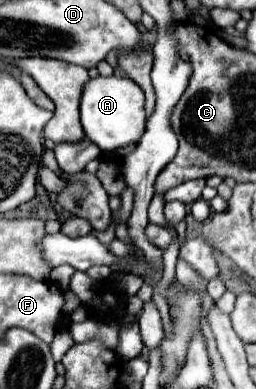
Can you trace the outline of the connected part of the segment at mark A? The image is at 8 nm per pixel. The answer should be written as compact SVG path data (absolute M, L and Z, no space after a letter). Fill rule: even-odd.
M97 76L83 84L81 92L81 124L85 136L91 138L103 152L115 152L127 144L139 142L145 132L145 96L141 86L129 78Z

